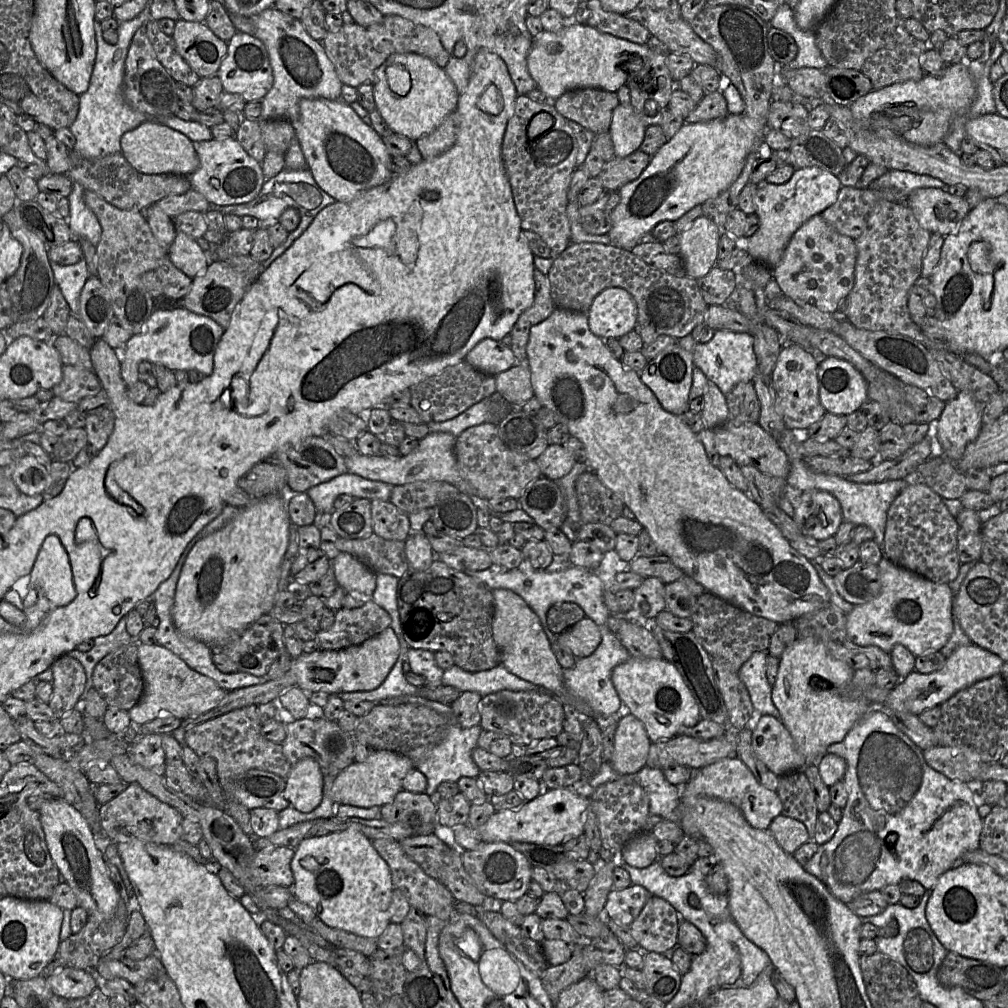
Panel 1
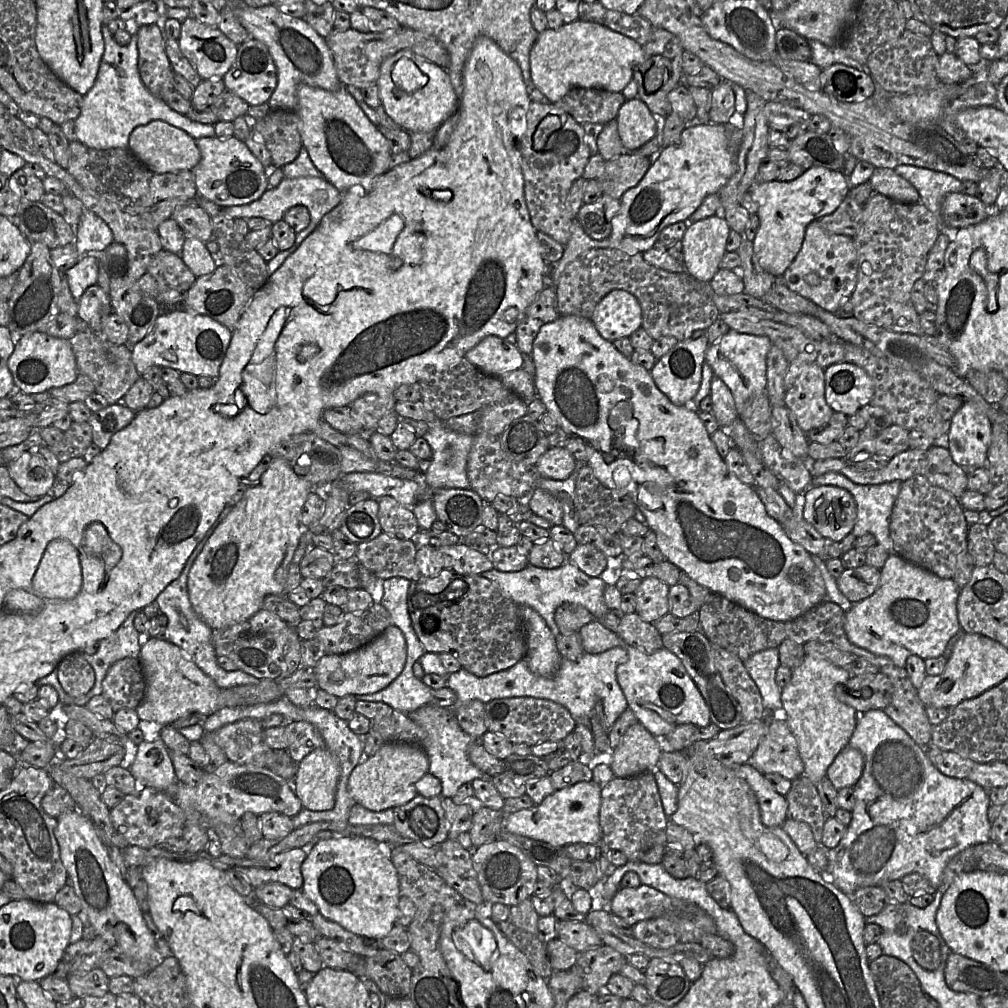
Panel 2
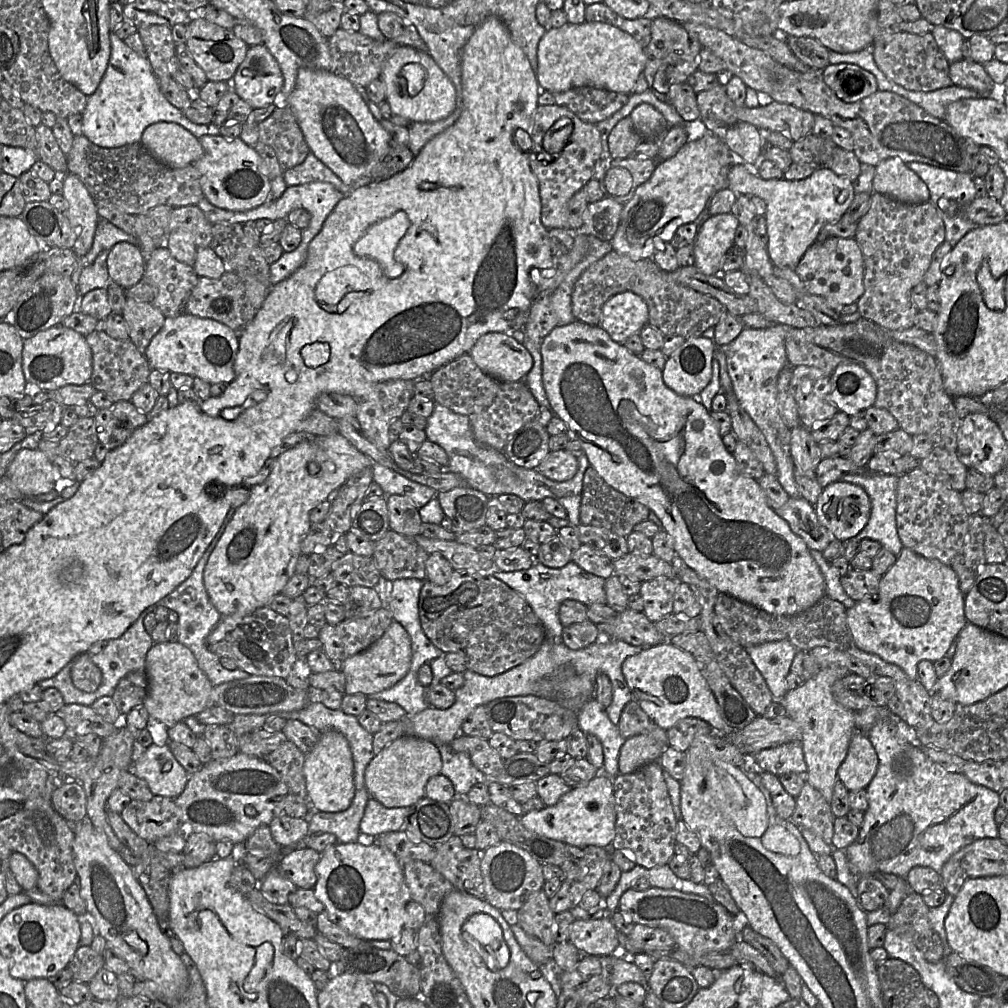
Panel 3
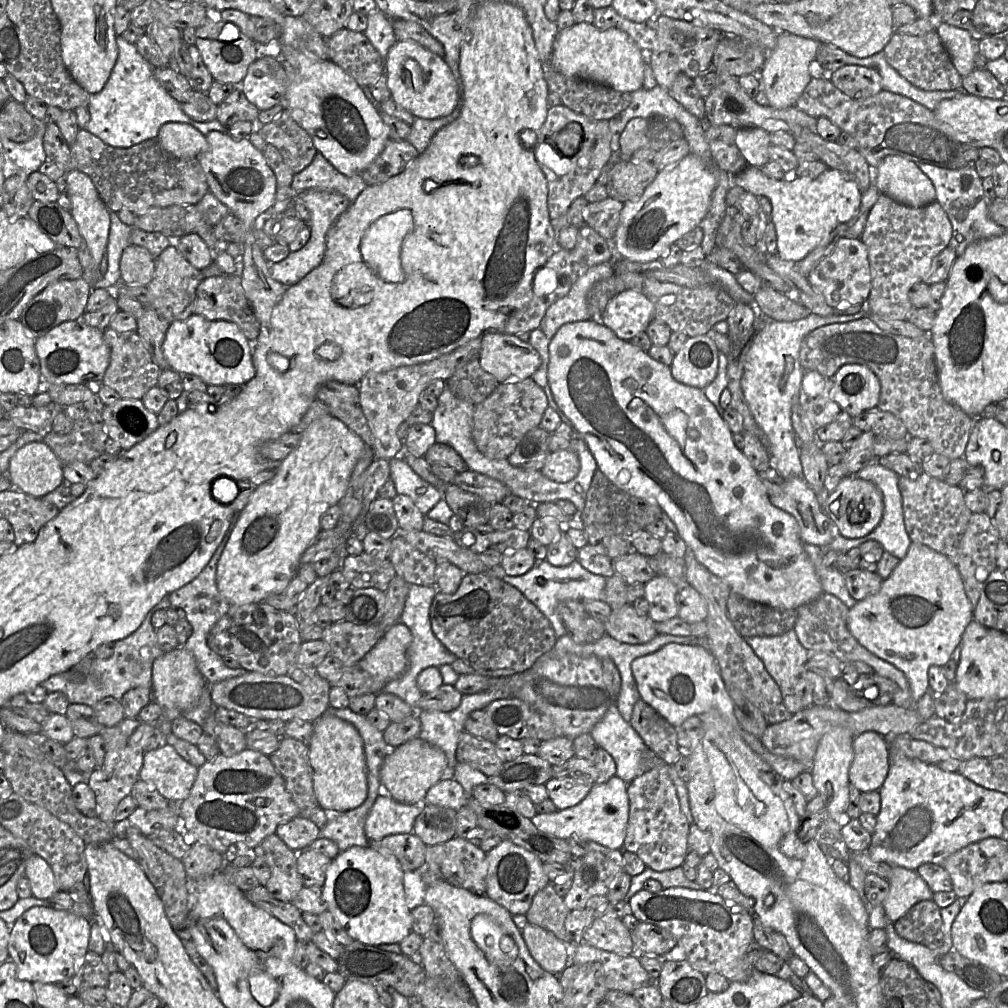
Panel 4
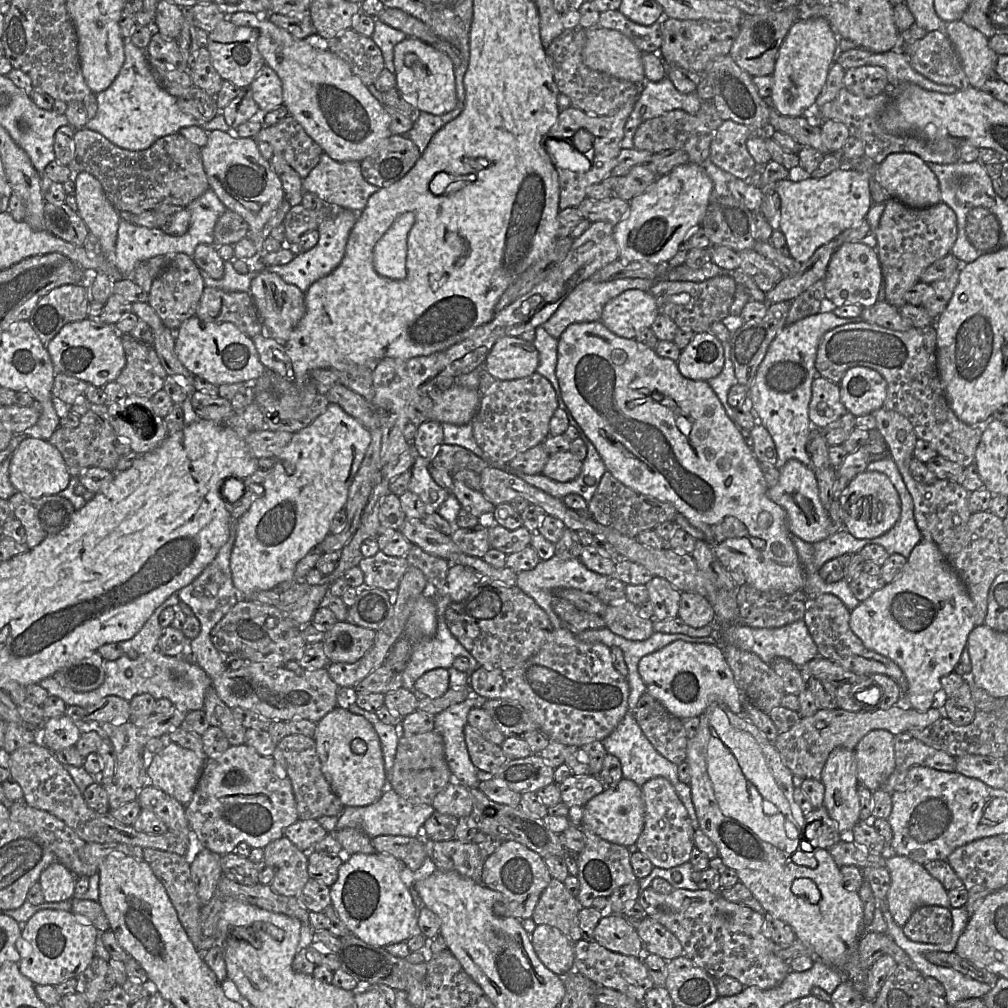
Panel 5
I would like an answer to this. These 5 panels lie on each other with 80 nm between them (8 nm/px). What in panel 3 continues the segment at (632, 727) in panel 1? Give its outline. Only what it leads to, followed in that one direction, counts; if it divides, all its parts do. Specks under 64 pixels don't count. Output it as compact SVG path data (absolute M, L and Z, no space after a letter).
M644 734L629 737L623 743L618 757L619 774L630 774L652 762L658 762L662 746Z

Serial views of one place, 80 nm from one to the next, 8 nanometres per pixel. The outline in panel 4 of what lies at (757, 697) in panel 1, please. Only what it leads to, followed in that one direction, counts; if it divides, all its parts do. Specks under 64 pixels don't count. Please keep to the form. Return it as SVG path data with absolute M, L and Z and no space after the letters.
M794 629L781 635L751 636L744 640L762 660L782 694L793 694L795 682L811 653L799 642Z

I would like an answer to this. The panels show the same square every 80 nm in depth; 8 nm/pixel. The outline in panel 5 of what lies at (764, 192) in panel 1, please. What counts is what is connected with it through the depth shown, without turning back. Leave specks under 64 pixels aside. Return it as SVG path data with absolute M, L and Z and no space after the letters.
M847 165L821 178L790 173L787 179L777 181L772 187L780 197L779 230L785 235L789 256L800 263L807 261L820 246L847 229L857 228L866 219L873 204L867 174Z

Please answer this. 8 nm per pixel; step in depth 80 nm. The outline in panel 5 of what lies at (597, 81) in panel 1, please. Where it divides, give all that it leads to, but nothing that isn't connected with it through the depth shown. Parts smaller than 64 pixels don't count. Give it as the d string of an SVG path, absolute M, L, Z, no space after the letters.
M603 27L586 29L586 36L583 59L590 69L638 85L647 81L642 63L643 52L628 37Z

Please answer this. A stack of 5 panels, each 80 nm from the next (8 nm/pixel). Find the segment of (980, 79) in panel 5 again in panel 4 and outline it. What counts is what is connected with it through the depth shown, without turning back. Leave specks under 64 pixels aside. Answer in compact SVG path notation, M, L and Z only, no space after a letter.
M942 23L936 32L962 77L971 73L976 67L985 68L987 61L977 53L978 40L973 39L967 30Z

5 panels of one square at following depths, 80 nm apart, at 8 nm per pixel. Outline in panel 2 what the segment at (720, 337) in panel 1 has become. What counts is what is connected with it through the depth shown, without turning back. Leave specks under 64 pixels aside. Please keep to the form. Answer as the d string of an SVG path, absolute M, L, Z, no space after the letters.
M730 330L720 341L709 345L705 353L705 363L730 389L740 416L755 398L767 395L766 357L772 345L768 337Z

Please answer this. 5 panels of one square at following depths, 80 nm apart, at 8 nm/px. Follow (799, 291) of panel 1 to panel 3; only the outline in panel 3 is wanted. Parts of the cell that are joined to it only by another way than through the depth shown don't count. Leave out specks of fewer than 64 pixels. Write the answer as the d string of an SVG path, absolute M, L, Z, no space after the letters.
M828 237L816 241L804 253L794 267L807 290L821 297L833 310L856 303L864 293L864 259L861 248L854 238Z

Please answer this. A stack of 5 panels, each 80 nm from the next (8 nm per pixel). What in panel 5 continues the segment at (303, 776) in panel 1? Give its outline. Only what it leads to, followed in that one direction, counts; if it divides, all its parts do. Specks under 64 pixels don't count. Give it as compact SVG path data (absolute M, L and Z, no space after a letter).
M336 707L319 722L313 736L322 772L346 806L368 806L377 802L387 788L381 743L373 725L363 716Z

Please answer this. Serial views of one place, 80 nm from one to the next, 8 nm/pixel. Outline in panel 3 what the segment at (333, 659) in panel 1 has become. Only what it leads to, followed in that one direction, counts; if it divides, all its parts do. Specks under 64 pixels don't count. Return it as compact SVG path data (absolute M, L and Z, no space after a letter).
M393 621L381 638L369 648L338 664L339 671L346 678L345 695L369 695L393 687L409 671L411 657L410 636L400 623Z

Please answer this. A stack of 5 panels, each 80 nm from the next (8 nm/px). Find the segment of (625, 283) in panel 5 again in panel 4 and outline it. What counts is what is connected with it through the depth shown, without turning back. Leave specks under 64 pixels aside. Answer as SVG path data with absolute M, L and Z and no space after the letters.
M605 262L589 268L572 285L567 295L555 301L548 308L539 328L549 339L566 323L592 318L587 305L587 294L596 282L614 275L613 263Z

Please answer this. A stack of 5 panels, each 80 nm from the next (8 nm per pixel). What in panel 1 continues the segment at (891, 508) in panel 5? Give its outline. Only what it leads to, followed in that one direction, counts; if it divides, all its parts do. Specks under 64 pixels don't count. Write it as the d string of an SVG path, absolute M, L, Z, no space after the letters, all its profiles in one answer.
M788 490L786 496L794 508L792 518L801 534L818 541L835 536L843 521L841 505L836 497L821 490Z

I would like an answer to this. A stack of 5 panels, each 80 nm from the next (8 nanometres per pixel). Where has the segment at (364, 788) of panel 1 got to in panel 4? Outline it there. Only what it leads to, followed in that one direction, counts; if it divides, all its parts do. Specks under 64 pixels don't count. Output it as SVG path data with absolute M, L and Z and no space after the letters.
M411 739L397 746L384 759L380 770L380 782L387 795L408 805L425 802L428 790L438 783L447 773L447 758L438 747L422 740Z

